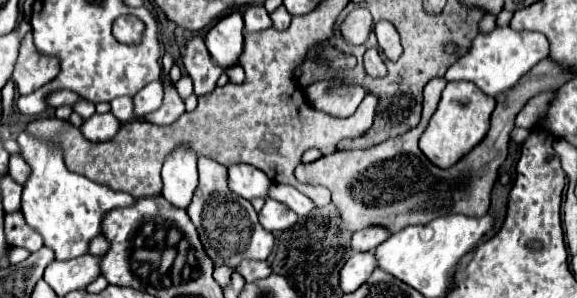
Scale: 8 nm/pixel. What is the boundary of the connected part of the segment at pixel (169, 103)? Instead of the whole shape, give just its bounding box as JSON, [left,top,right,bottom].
[145,84,185,126]

